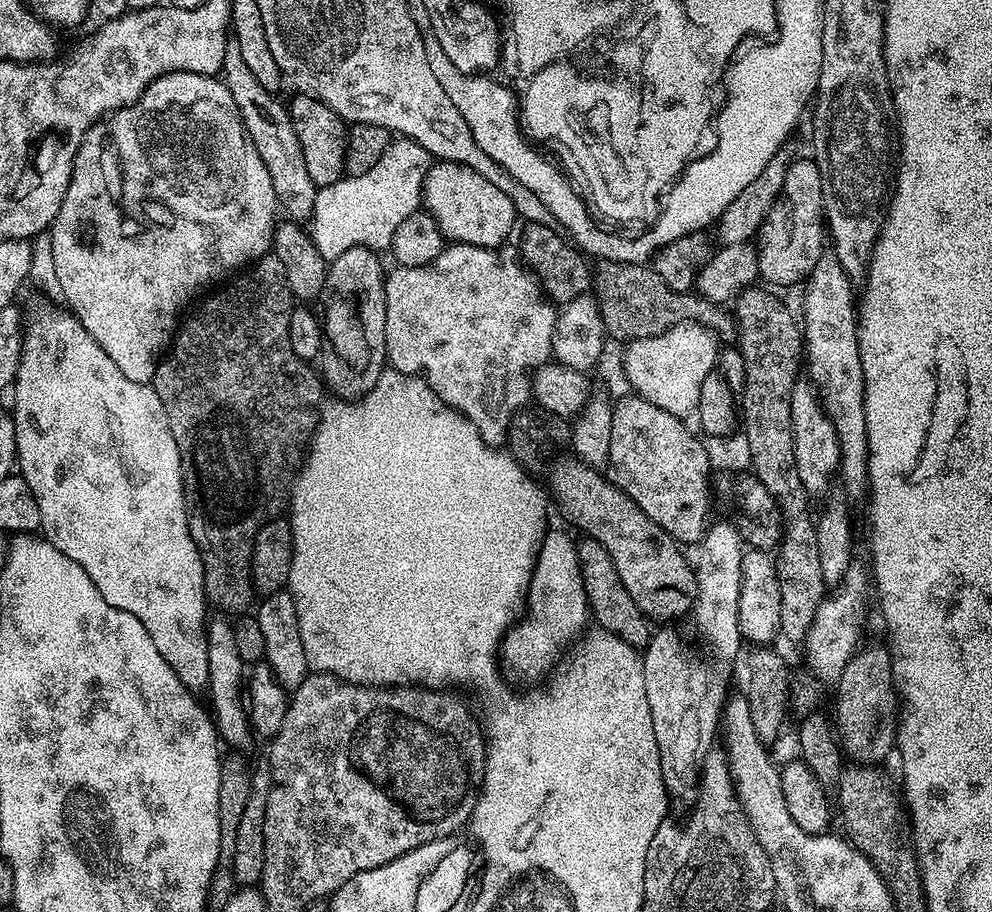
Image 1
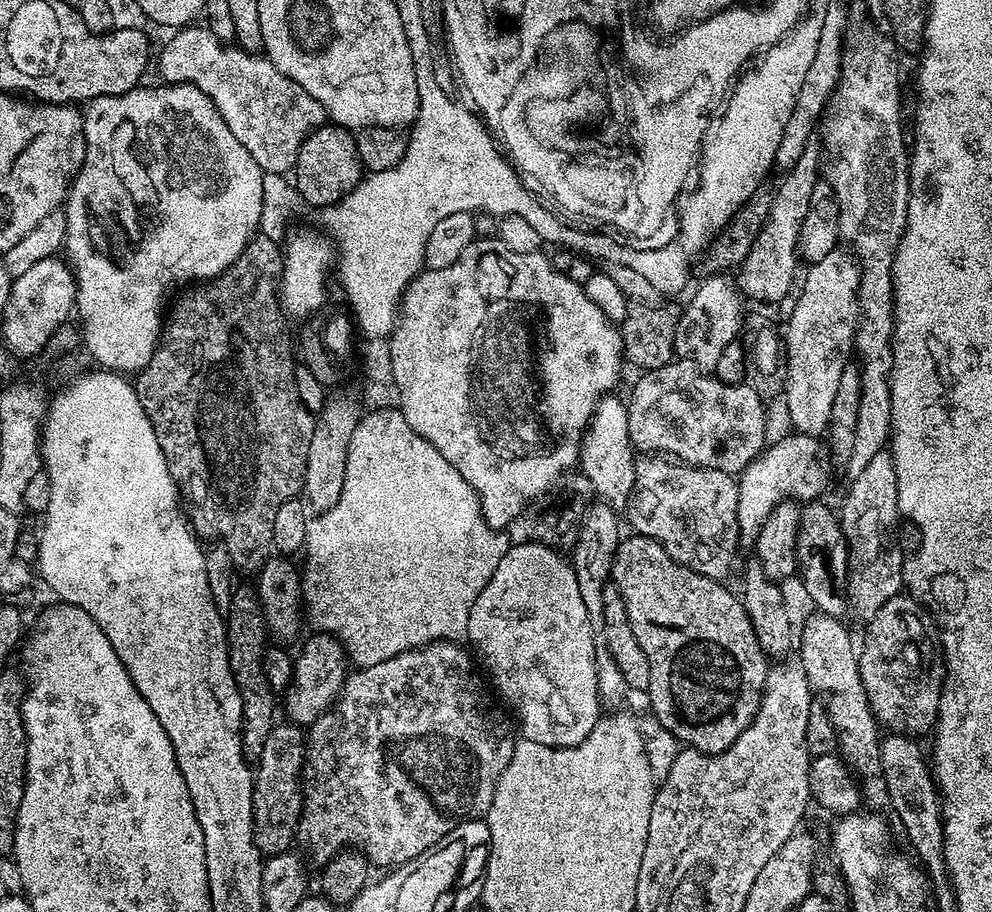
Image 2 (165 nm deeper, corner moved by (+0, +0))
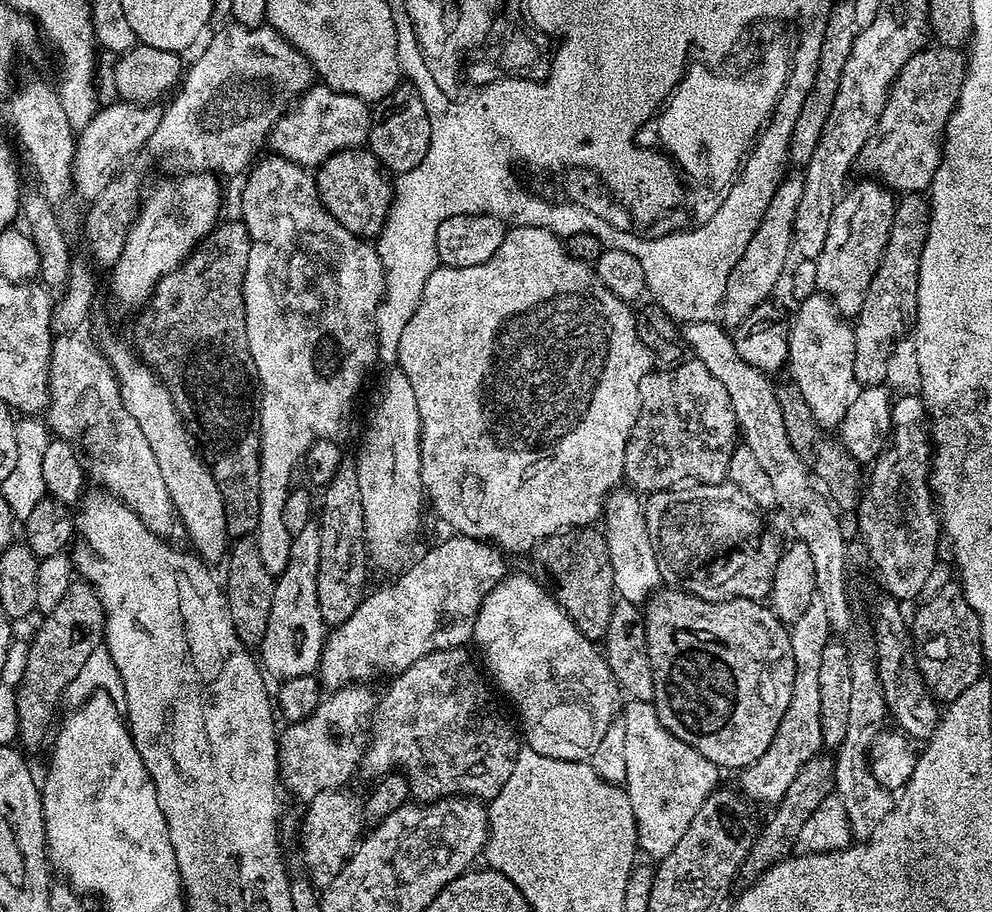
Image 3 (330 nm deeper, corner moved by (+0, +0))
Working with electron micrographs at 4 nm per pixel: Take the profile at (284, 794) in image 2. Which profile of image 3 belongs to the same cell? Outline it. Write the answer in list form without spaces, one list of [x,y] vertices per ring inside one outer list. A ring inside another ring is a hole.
[[[349,686],[335,689],[329,698],[321,699],[319,706],[304,720],[294,720],[287,725],[288,729],[278,736],[278,776],[288,787],[288,792],[296,800],[309,802],[320,791],[339,789],[361,767],[366,751],[366,725],[378,707],[378,696],[368,686]]]

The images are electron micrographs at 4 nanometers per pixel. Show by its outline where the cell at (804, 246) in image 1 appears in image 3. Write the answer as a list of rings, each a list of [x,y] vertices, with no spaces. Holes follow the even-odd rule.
[[[925,46],[894,78],[886,104],[858,157],[864,174],[874,174],[893,193],[927,193],[942,155],[942,126],[952,113],[964,81],[965,57],[959,48]]]

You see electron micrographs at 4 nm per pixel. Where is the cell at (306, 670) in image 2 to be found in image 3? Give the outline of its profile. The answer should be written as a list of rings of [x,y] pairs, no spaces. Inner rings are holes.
[[[452,534],[449,537],[449,540],[434,545],[417,564],[410,565],[393,584],[377,592],[369,591],[346,622],[335,625],[327,633],[318,669],[318,679],[325,689],[335,690],[357,682],[368,682],[376,671],[391,673],[418,662],[418,658],[434,650],[463,648],[472,640],[474,622],[486,594],[490,594],[492,587],[506,575],[506,556],[495,544],[477,540],[475,536]]]

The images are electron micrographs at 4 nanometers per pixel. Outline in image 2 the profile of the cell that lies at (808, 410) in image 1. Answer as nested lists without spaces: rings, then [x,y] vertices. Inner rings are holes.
[[[837,250],[826,254],[824,258],[813,264],[808,264],[806,270],[808,273],[803,273],[802,283],[799,285],[798,291],[795,293],[796,305],[792,308],[792,313],[788,316],[788,329],[783,329],[782,335],[784,337],[784,353],[786,354],[786,362],[788,369],[786,370],[786,378],[784,379],[784,391],[782,393],[782,401],[788,407],[788,420],[793,424],[791,426],[797,433],[804,433],[806,435],[815,436],[817,438],[823,437],[828,430],[828,423],[830,422],[830,409],[834,406],[834,397],[838,391],[838,381],[842,378],[842,370],[847,366],[854,356],[854,341],[856,339],[856,325],[860,315],[860,301],[856,299],[858,290],[860,289],[860,266],[856,262],[855,256],[848,250]]]

